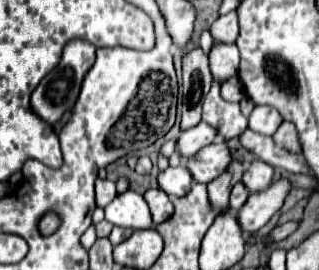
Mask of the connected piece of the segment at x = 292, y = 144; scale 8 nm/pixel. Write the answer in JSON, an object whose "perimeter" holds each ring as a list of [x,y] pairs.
{"perimeter":[[[284,121],[284,123],[276,129],[276,133],[272,135],[272,139],[274,139],[276,145],[284,147],[286,151],[290,151],[290,153],[300,153],[300,143],[298,143],[298,139],[296,139],[296,127],[292,127],[292,123]]]}

